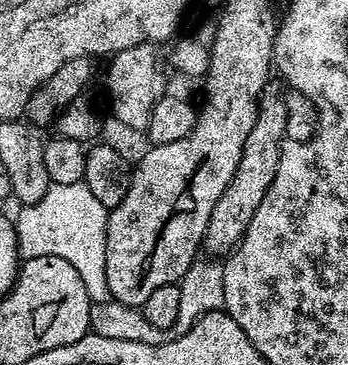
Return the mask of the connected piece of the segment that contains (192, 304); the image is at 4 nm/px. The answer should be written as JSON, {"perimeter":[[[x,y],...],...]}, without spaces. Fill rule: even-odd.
{"perimeter":[[[213,259],[194,260],[187,273],[181,279],[179,312],[172,327],[155,326],[146,319],[138,308],[125,306],[117,300],[93,303],[91,317],[89,318],[90,330],[99,336],[114,337],[115,340],[129,340],[147,345],[160,345],[170,343],[178,336],[185,334],[197,323],[197,320],[209,311],[222,310],[225,305],[223,297],[223,265]]]}

